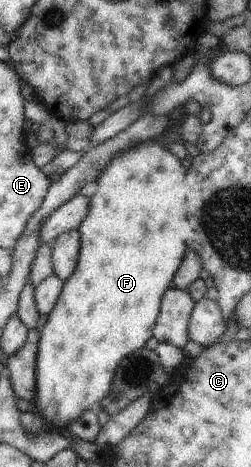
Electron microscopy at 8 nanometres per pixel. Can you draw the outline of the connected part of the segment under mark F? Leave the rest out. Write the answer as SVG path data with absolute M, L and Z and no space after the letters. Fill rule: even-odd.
M150 144L150 146L140 146L128 154L116 156L106 172L100 176L98 180L98 190L92 196L90 202L90 212L82 221L78 230L81 236L81 249L79 252L78 262L74 272L70 278L64 283L60 291L58 300L47 316L46 324L41 328L41 337L39 340L38 354L36 357L36 396L33 402L35 410L24 411L20 413L19 421L22 428L27 429L32 437L40 437L43 433L51 435L62 435L64 430L70 430L71 425L77 421L88 409L97 409L102 398L106 398L110 386L112 386L112 378L114 372L118 368L118 364L132 352L136 352L138 348L142 348L150 338L152 338L152 330L154 330L154 322L158 318L160 312L160 304L166 288L172 284L172 276L174 272L180 268L180 262L184 258L186 252L186 242L184 238L190 234L190 208L186 208L186 184L184 184L184 176L186 170L182 168L182 162L178 160L178 156L164 152L158 144Z

